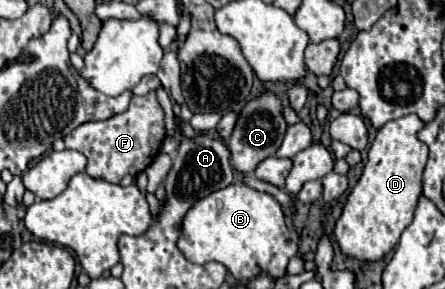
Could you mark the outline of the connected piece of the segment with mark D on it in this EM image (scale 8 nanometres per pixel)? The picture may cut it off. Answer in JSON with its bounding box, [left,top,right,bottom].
[333,114,429,260]

